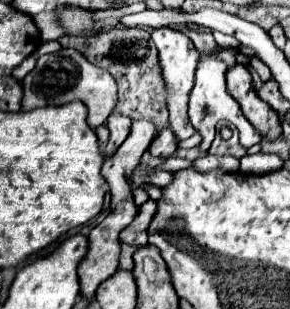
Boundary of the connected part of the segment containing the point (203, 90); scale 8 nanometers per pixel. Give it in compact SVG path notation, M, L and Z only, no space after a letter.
M203 55L201 57L201 63L197 67L197 73L195 73L195 87L191 89L191 95L189 95L189 119L191 119L191 125L201 133L203 141L199 145L199 151L201 153L207 153L211 143L213 143L213 137L215 137L215 125L219 121L229 121L233 123L237 129L239 129L239 137L241 137L241 145L243 147L251 147L255 143L261 141L261 135L253 129L253 125L245 119L245 115L241 113L241 107L239 103L227 93L227 87L225 87L225 73L227 73L227 67L219 61L219 59L213 59L209 55Z

